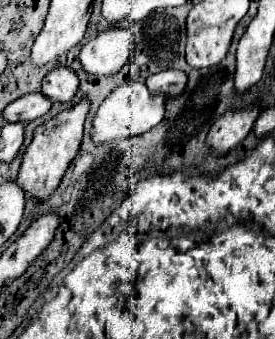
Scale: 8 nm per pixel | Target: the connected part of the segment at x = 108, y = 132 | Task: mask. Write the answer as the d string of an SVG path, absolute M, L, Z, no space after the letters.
M124 82L118 86L112 94L106 96L106 100L100 104L96 116L94 116L94 136L92 140L96 144L120 140L126 136L138 136L154 128L164 118L166 96L164 94L152 94L144 82Z

